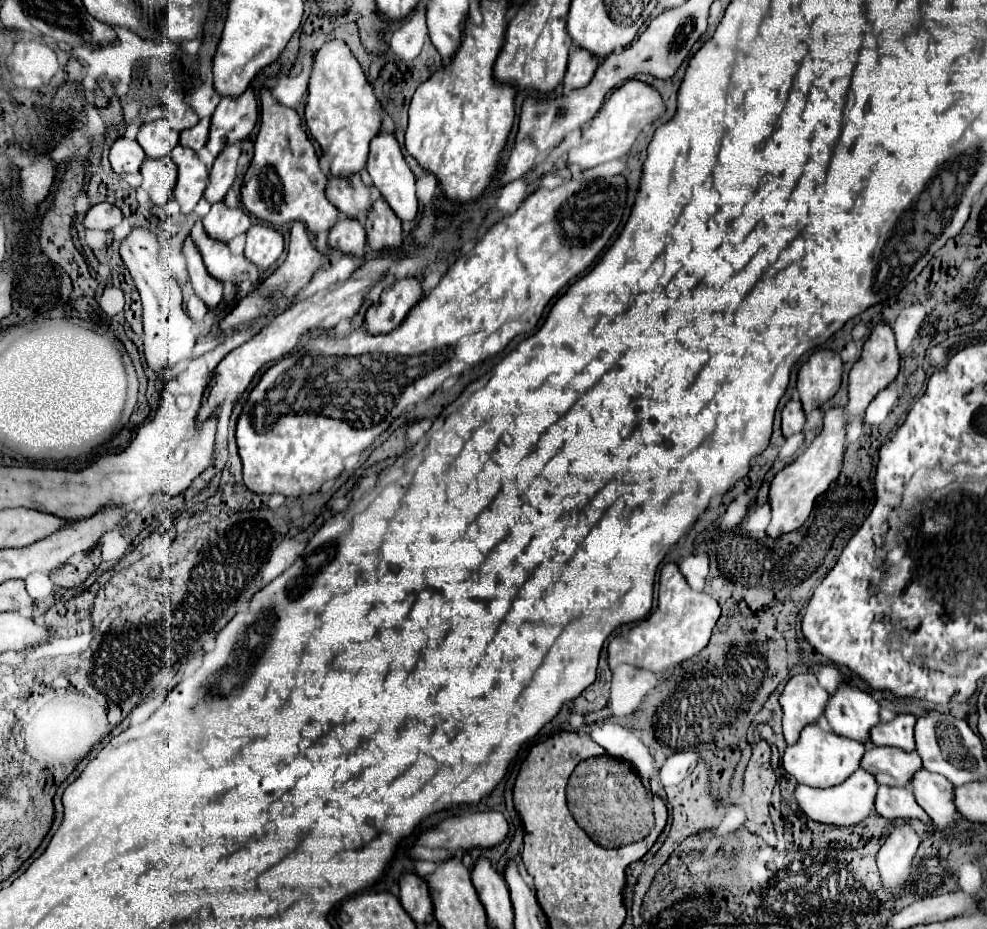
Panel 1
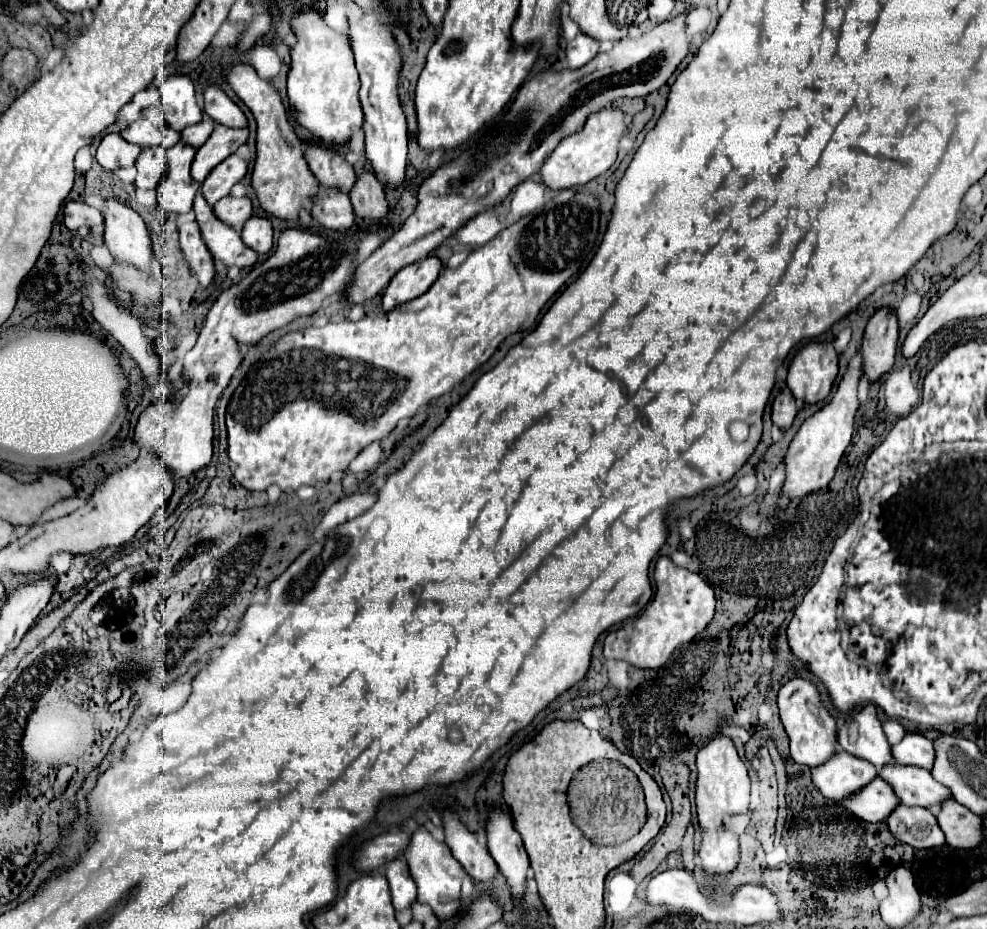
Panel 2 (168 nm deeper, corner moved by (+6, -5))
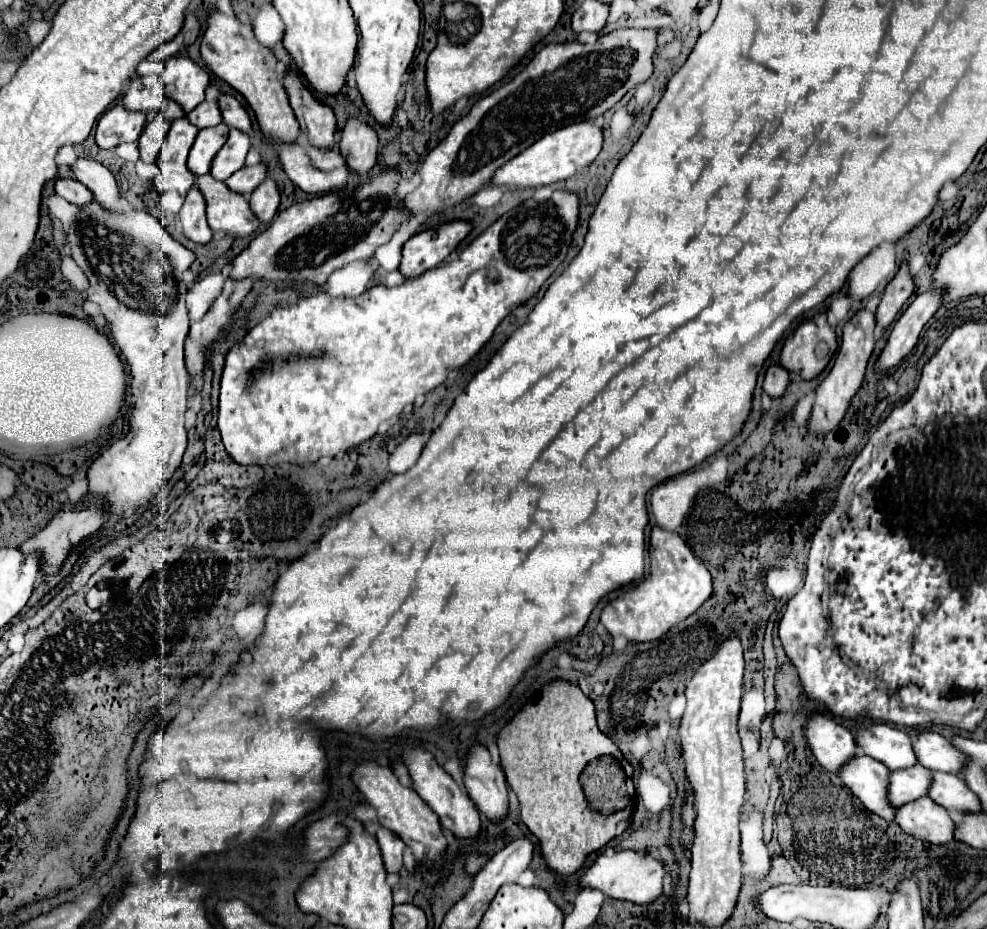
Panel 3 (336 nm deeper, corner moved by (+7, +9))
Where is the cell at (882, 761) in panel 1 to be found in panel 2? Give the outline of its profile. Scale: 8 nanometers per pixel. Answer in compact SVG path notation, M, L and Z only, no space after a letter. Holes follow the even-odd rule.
M891 764L879 770L879 776L895 788L901 804L907 806L939 806L945 800L951 800L953 794L947 786L939 784L927 770L919 770L915 766Z

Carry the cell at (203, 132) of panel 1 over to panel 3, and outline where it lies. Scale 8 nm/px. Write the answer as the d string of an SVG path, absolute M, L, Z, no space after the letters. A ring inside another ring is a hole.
M202 102L202 104L198 104L198 108L188 112L186 118L196 128L208 128L208 126L216 126L216 124L222 122L222 114L220 114L220 108L218 108L216 102Z

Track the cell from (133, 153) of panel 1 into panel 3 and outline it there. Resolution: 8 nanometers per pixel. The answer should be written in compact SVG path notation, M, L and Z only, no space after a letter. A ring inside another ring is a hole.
M112 106L102 114L96 126L96 144L104 150L124 142L136 142L146 122L146 114L128 112L124 106Z

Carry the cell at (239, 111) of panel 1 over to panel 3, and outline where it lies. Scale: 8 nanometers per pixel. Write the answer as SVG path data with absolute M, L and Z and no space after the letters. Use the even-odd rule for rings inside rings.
M224 122L218 124L218 126L204 128L204 130L198 132L196 142L194 142L194 146L190 150L190 156L188 156L188 168L190 168L190 172L194 172L196 176L208 174L212 158L216 156L216 152L228 140L228 132L230 132L230 128Z

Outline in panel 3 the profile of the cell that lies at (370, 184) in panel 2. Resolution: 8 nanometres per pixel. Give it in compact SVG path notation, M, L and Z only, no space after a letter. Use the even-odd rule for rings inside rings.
M348 120L338 144L346 166L356 174L368 174L378 156L378 136L362 120Z

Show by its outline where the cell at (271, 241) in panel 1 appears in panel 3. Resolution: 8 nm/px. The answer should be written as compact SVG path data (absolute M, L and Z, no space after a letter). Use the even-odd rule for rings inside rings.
M264 180L250 196L250 208L262 224L270 224L270 220L278 210L278 204L280 204L280 194L272 180Z

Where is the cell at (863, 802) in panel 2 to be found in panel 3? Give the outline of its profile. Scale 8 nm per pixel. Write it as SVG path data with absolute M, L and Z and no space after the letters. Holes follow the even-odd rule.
M916 764L914 768L904 768L898 772L890 772L890 784L888 784L888 800L890 804L902 806L910 800L916 800L918 796L926 796L926 790L930 786L930 770Z

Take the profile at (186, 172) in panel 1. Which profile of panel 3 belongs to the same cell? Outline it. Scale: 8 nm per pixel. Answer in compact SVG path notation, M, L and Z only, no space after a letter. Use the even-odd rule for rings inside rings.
M178 118L170 124L170 132L158 156L160 174L156 176L156 188L160 192L176 190L180 196L186 196L186 192L194 186L196 176L188 170L186 158L196 134L198 128L192 126L188 118Z

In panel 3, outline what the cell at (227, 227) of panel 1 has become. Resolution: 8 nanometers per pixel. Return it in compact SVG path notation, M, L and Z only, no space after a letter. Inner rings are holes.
M256 164L254 168L240 168L238 172L234 172L234 176L226 180L226 186L232 192L238 192L240 196L250 196L254 188L258 188L258 184L264 182L264 178L266 178L266 166Z

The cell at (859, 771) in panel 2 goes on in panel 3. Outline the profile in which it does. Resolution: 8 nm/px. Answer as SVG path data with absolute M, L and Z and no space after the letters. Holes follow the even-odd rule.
M858 754L842 772L838 772L838 778L852 790L856 798L870 810L882 816L884 820L892 822L894 820L894 810L886 800L886 784L888 784L888 768L866 756Z

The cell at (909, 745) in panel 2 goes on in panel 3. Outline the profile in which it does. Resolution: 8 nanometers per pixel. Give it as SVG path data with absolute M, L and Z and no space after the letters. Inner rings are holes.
M930 730L916 734L914 752L918 756L918 764L938 772L956 774L966 762L966 756L958 752L942 734Z

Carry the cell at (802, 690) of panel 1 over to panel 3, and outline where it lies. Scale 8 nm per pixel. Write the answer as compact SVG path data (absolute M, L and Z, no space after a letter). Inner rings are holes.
M814 712L806 718L802 728L814 758L830 772L838 772L838 768L858 750L850 730L832 716Z

